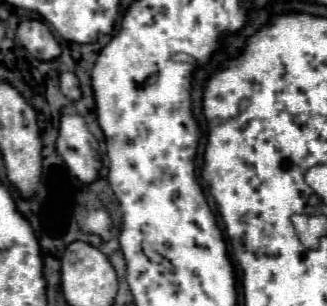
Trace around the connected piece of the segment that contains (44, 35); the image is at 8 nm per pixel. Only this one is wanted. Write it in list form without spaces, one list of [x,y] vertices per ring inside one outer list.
[[[22,20],[18,26],[18,40],[34,58],[42,62],[56,60],[62,52],[50,28],[40,20]]]

